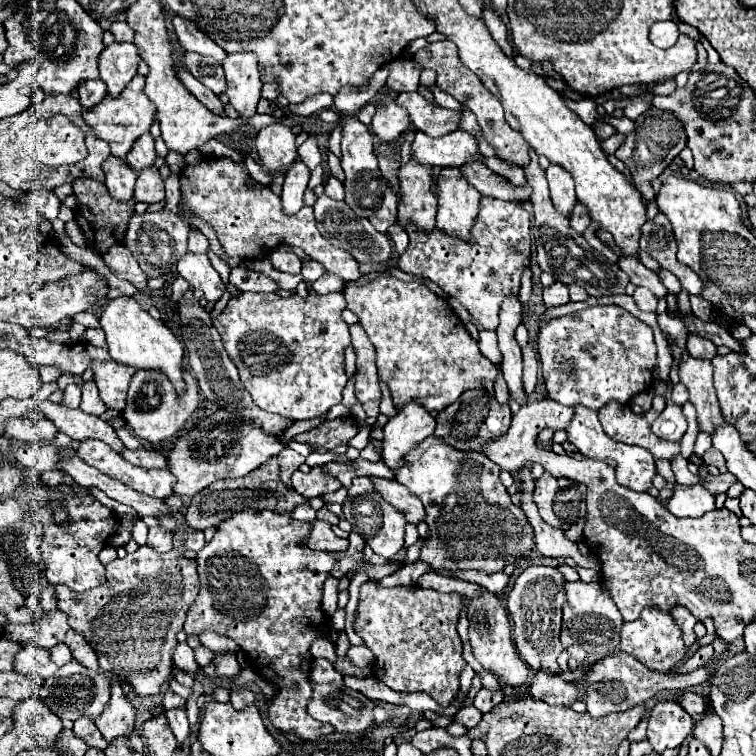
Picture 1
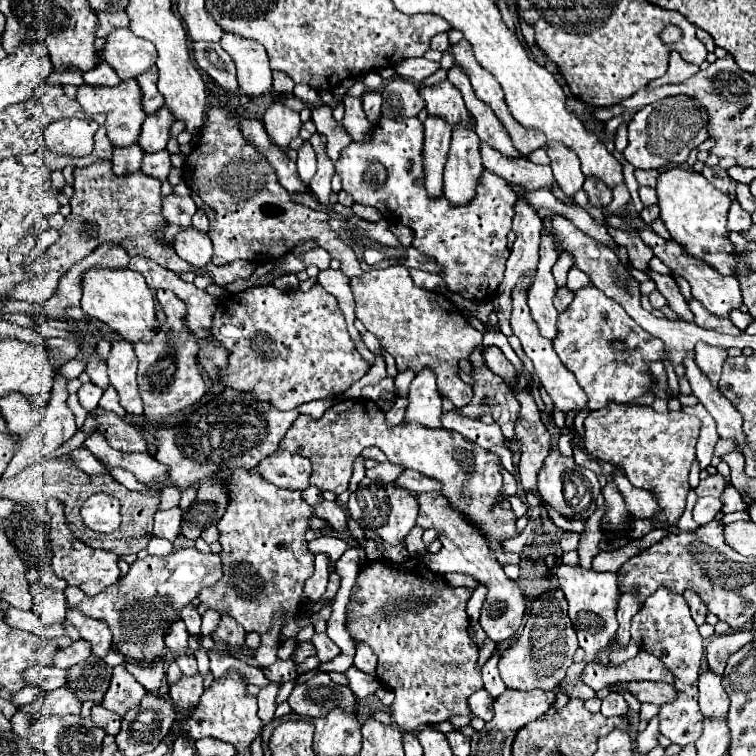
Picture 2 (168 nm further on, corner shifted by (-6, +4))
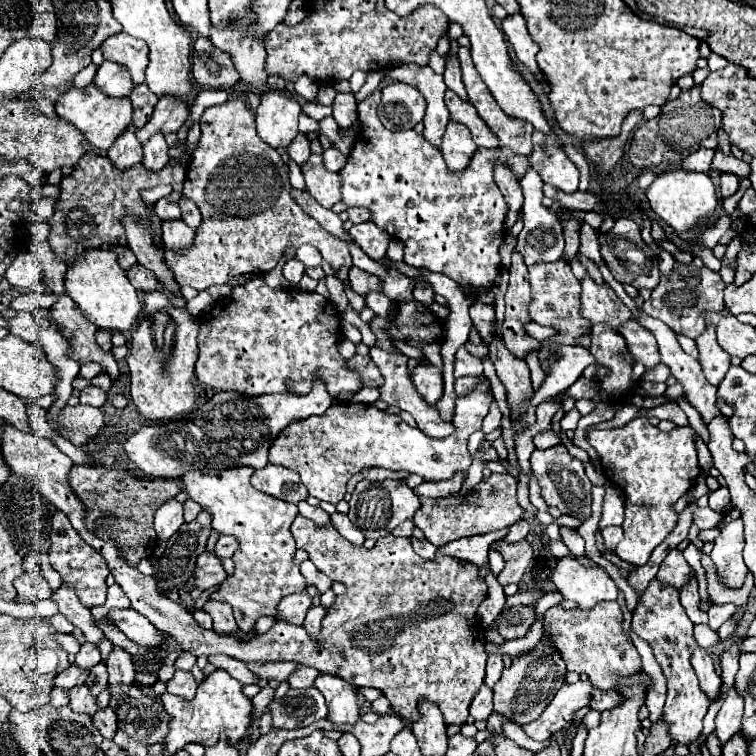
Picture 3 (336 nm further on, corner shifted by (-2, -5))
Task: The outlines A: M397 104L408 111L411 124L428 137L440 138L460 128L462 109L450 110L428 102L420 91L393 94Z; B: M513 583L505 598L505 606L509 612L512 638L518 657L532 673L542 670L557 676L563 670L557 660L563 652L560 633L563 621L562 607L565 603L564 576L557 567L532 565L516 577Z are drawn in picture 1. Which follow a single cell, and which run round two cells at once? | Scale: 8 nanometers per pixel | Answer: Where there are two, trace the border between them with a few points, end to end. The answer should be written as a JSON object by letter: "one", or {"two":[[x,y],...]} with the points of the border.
{"A":"one","B":"one"}

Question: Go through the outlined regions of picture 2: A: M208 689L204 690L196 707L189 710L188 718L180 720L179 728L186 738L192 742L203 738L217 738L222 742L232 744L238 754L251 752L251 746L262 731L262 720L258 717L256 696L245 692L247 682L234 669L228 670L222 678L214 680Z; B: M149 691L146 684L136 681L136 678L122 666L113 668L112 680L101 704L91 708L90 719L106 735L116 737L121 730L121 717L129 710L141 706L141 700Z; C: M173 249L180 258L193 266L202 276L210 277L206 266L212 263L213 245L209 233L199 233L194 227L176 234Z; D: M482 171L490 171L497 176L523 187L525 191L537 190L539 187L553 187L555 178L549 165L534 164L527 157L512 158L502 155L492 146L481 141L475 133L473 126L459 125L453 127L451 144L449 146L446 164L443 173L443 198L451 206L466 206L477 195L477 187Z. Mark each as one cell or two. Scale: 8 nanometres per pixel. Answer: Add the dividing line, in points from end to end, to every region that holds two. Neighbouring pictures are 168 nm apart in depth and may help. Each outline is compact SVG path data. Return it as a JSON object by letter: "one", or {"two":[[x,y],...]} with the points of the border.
{"A":"one","B":{"two":[[101,702],[106,709],[110,709],[120,717]]},"C":"one","D":{"two":[[481,141],[478,144],[478,157],[481,160],[483,170]]}}

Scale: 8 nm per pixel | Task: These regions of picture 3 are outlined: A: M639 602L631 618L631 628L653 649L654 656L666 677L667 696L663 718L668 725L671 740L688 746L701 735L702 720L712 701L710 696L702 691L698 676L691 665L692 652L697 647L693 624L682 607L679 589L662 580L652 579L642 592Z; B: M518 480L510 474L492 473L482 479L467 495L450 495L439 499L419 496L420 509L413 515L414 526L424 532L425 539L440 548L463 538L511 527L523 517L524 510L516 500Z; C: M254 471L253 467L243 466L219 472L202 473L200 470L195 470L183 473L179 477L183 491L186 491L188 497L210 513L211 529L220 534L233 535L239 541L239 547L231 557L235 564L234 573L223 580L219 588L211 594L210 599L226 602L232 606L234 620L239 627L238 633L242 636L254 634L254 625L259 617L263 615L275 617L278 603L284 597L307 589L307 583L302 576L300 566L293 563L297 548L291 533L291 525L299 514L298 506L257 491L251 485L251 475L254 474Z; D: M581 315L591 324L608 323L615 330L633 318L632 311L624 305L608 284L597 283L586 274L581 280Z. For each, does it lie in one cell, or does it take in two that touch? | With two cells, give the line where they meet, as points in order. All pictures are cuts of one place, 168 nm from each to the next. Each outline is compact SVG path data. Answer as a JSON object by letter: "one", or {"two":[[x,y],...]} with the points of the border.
{"A":"one","B":"one","C":"one","D":"one"}

